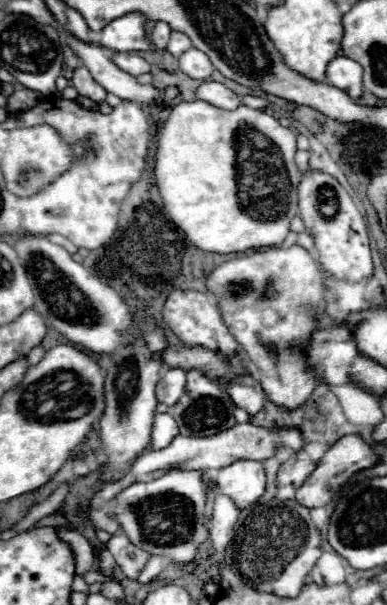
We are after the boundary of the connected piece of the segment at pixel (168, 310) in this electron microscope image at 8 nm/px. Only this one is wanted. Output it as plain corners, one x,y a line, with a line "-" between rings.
173,290
163,306
163,320
185,346
205,346
207,350
221,350
221,354
243,354
241,346
223,324
219,308
211,302
209,294
195,290

